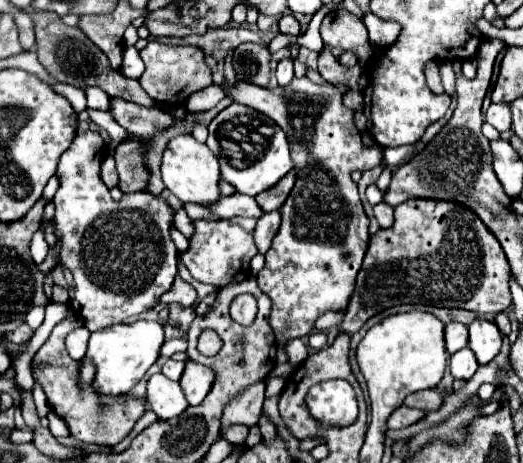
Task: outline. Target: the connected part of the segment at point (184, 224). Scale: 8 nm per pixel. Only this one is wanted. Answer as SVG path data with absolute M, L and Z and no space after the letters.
M180 208L180 210L176 212L176 216L174 216L174 226L176 226L176 230L180 230L186 238L192 238L192 232L194 232L192 220L188 218L188 214L186 214L184 208Z

